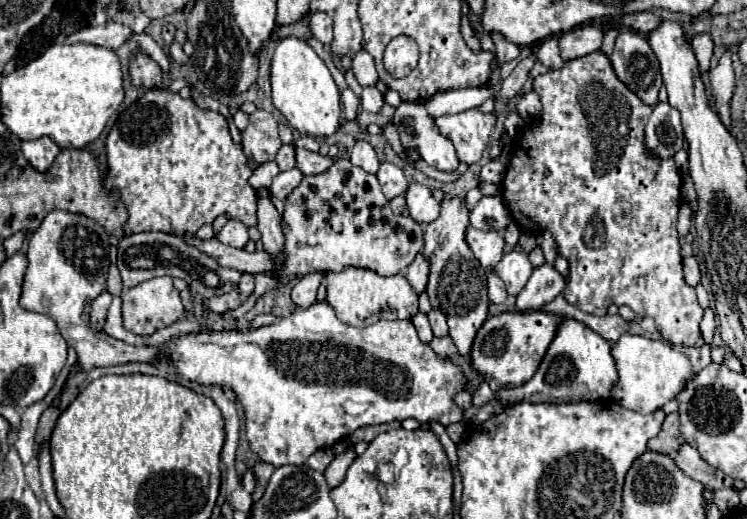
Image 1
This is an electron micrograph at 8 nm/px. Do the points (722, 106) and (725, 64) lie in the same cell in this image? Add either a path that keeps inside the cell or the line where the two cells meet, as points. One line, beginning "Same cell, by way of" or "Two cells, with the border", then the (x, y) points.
Same cell, by way of (724, 85)

